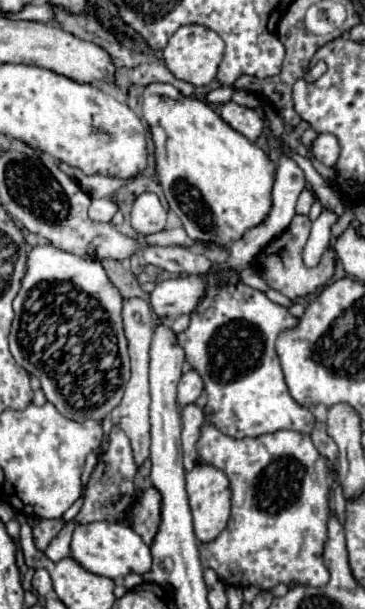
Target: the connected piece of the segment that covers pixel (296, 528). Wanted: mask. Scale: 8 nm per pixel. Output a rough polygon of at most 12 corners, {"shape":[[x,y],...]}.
{"shape":[[202,431],[230,525],[198,543],[224,583],[326,585],[334,475],[310,435]]}

